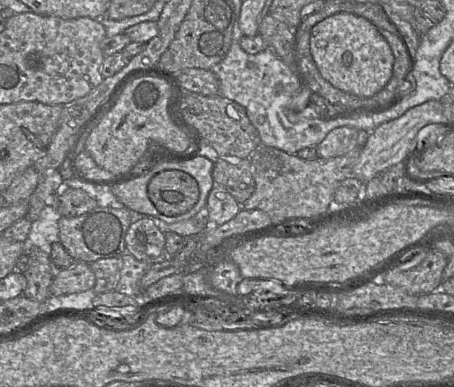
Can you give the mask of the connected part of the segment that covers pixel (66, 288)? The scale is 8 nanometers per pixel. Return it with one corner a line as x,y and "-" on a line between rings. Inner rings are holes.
76,262
67,269
56,270
51,285
51,294
61,296
80,293
93,289
95,281
95,274
89,263

